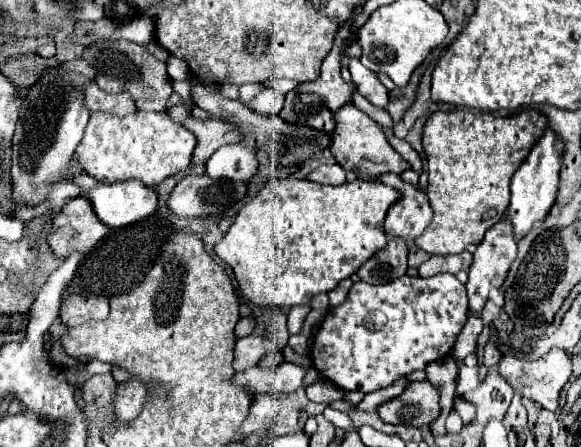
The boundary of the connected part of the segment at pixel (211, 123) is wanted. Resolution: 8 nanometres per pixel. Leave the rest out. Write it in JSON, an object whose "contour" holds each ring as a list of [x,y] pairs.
{"contour":[[[187,118],[183,126],[187,126],[197,138],[197,146],[193,152],[193,164],[205,164],[211,152],[215,152],[223,144],[233,144],[241,140],[241,134],[233,124],[217,120],[217,118],[209,118],[209,120]]]}

